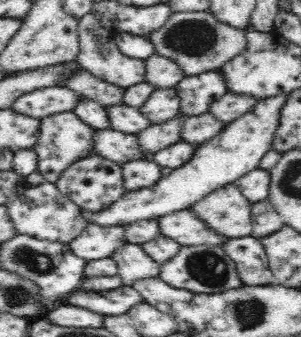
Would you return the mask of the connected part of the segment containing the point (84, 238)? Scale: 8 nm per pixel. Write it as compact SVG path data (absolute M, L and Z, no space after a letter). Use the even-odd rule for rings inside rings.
M88 224L85 230L68 243L73 255L85 262L109 258L126 243L123 227L100 227Z

